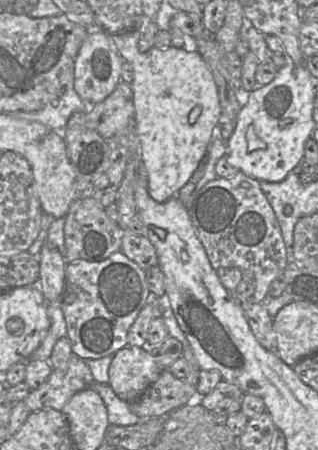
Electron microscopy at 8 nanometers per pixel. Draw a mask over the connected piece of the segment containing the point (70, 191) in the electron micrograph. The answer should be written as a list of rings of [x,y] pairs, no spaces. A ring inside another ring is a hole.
[[[49,132],[39,142],[29,146],[25,153],[24,158],[28,161],[31,171],[35,193],[42,212],[54,217],[65,217],[71,203],[75,200],[74,184],[76,182],[73,167],[69,161],[63,132]]]

